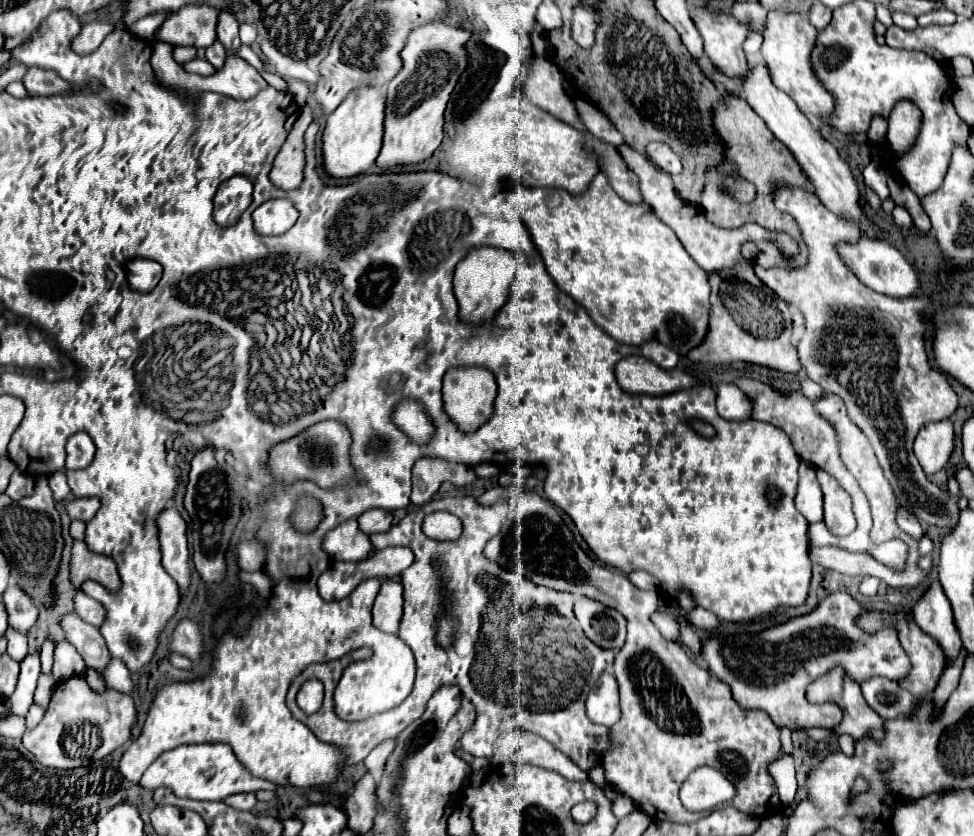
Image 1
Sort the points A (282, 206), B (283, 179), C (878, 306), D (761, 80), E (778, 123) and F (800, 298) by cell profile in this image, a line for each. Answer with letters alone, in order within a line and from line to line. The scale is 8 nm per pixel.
A
B
C F
D E

